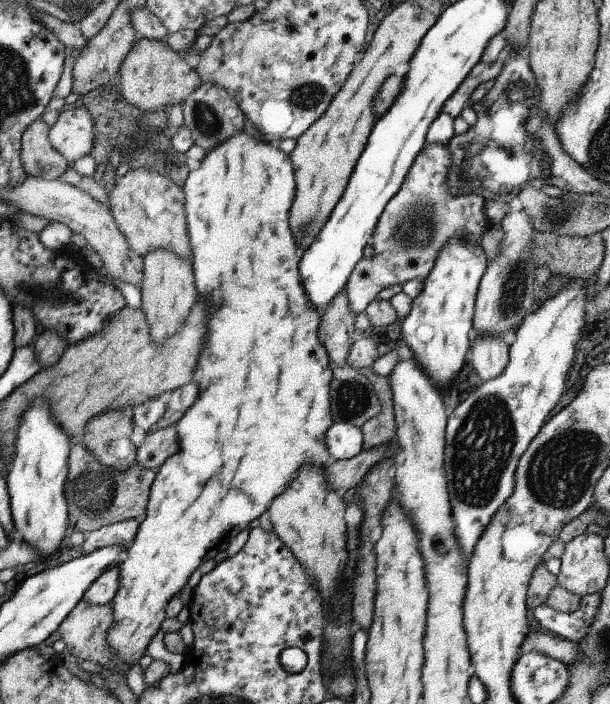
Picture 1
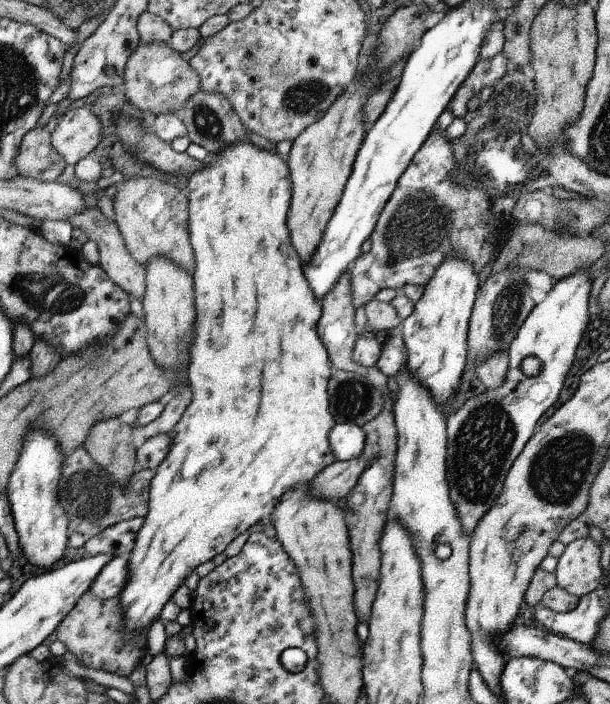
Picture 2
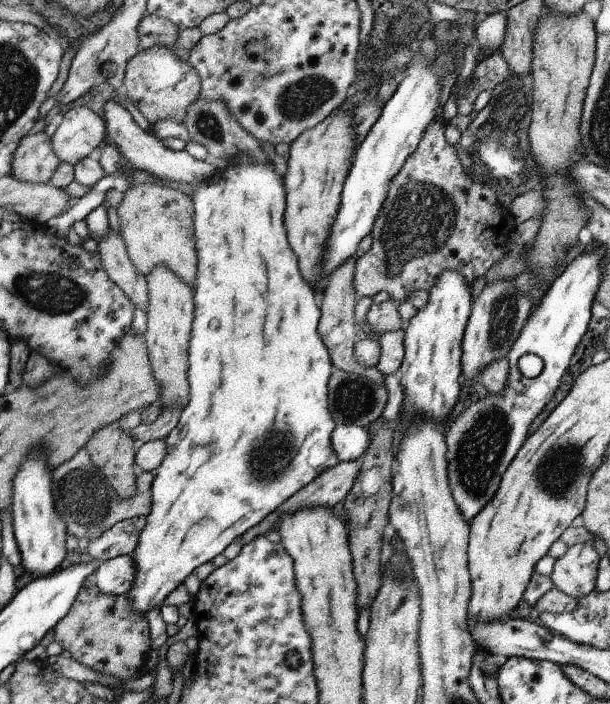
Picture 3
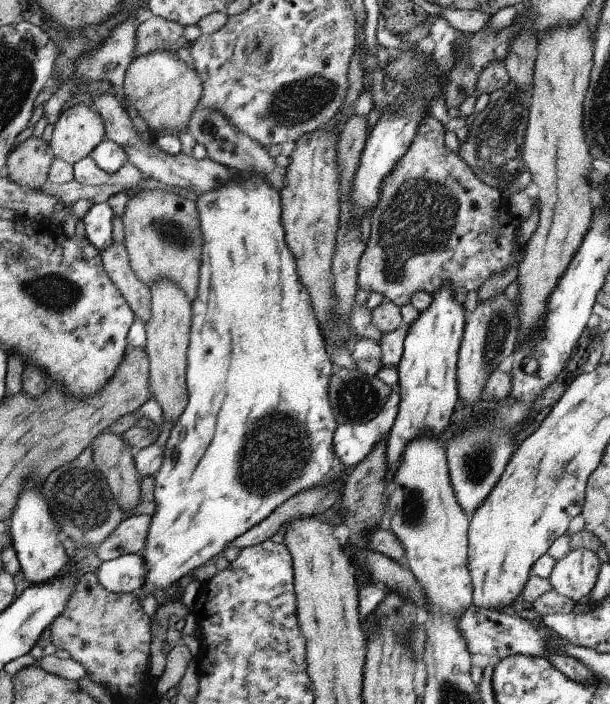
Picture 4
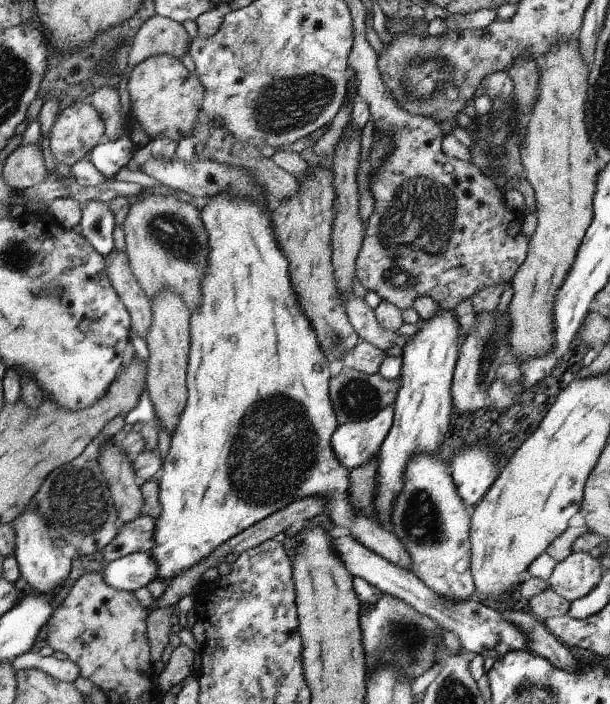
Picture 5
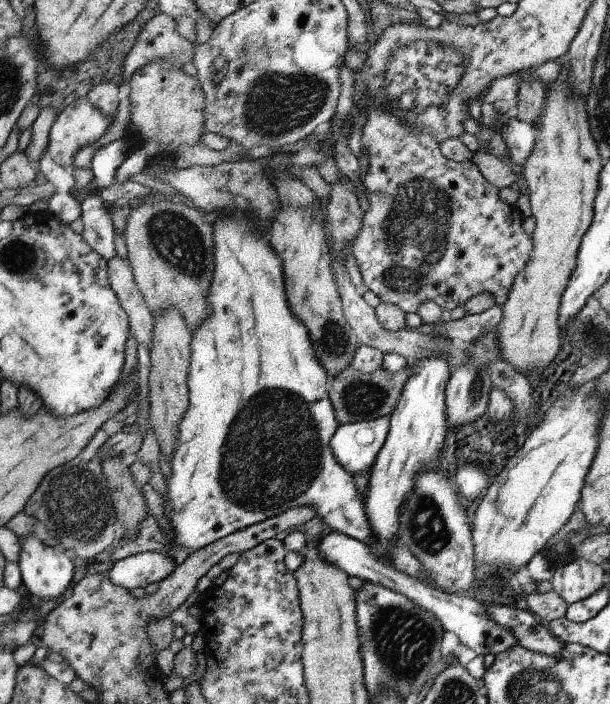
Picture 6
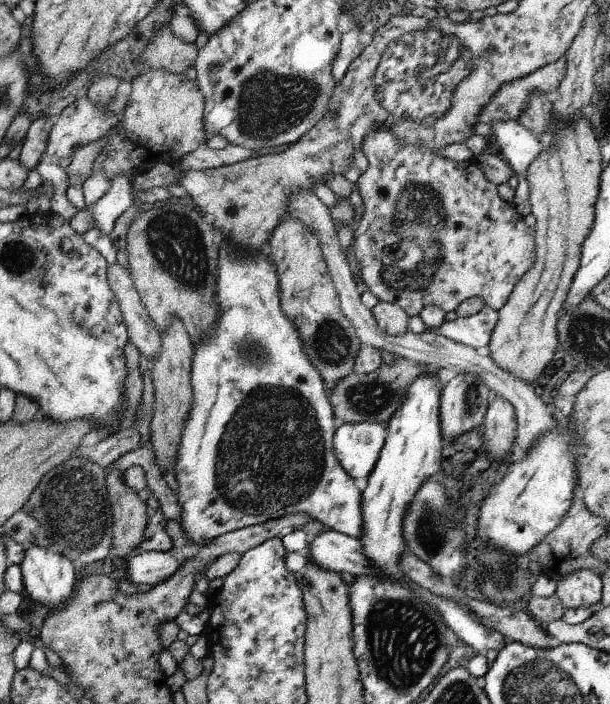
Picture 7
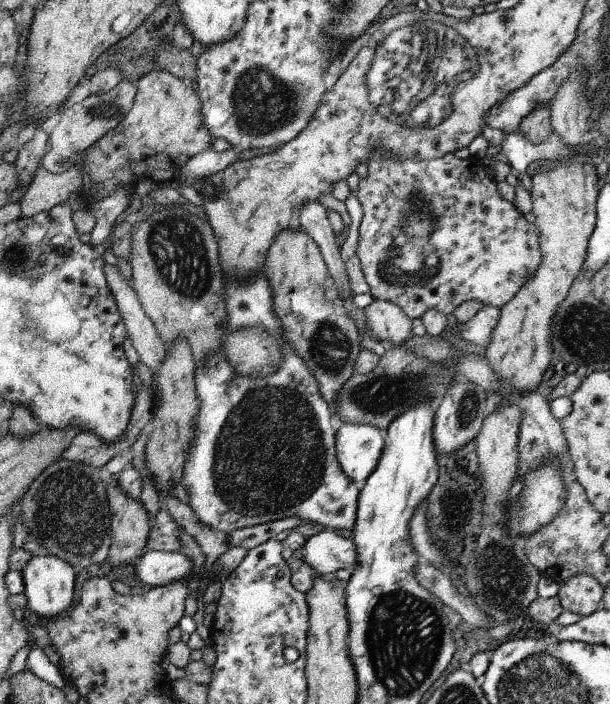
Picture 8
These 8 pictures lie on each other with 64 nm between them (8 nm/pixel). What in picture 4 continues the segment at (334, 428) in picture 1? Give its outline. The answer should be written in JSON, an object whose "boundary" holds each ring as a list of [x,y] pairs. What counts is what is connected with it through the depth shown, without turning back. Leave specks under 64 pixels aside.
{"boundary":[[[383,367],[376,375],[386,385],[392,388],[393,392],[389,400],[384,404],[382,411],[374,418],[374,421],[367,424],[338,425],[333,435],[333,448],[335,456],[342,462],[344,468],[356,467],[371,452],[371,449],[380,441],[387,438],[393,423],[396,421],[399,410],[400,396],[398,394],[399,373],[396,367]]]}

